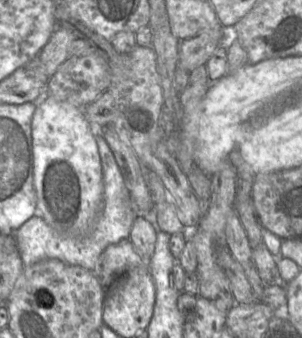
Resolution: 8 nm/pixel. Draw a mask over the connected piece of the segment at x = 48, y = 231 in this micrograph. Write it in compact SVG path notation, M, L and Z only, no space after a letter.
M93 135L98 146L103 176L104 198L100 215L90 229L80 236L61 234L41 218L36 216L29 218L13 233L24 266L46 259L57 259L95 272L100 256L107 246L129 239L130 229L135 218L131 198L126 190L123 175L104 136Z

